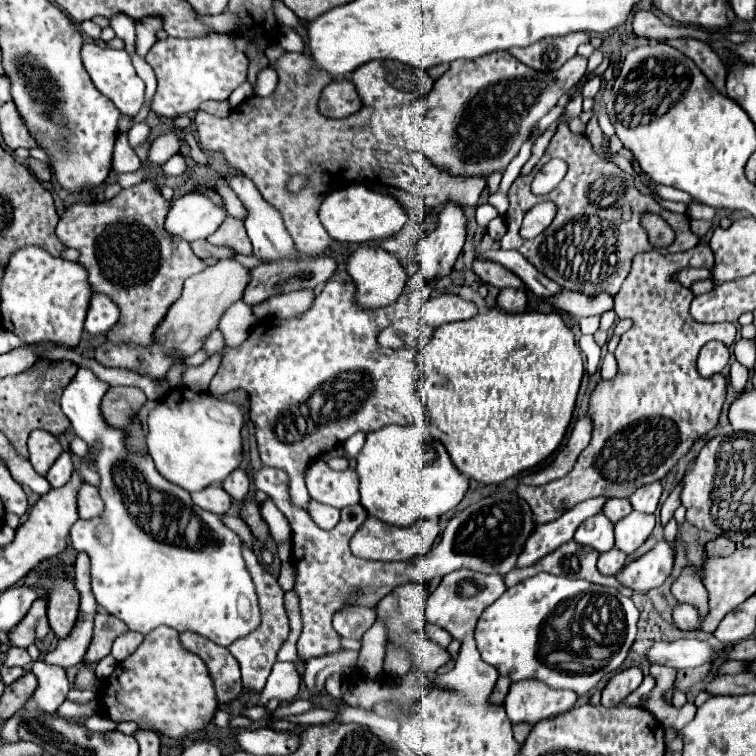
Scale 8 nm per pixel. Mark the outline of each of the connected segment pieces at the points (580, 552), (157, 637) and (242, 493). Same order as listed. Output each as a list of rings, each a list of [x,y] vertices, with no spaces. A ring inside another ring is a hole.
[[[566,542],[560,548],[556,548],[554,552],[550,552],[548,556],[544,556],[540,560],[540,564],[532,564],[528,568],[514,568],[512,572],[508,572],[504,576],[504,582],[508,586],[514,586],[530,576],[536,576],[538,572],[550,572],[556,576],[566,576],[566,578],[584,578],[588,582],[594,584],[604,584],[604,586],[616,586],[614,576],[604,576],[598,572],[596,568],[596,560],[598,560],[598,552],[594,552],[594,548]]]
[[[156,628],[144,638],[144,644],[114,670],[102,694],[106,718],[116,724],[134,720],[142,730],[156,730],[170,738],[180,738],[208,726],[208,720],[218,708],[214,684],[206,672],[206,664],[192,652],[180,648],[178,636],[174,628]]]
[[[234,470],[226,480],[224,480],[224,490],[234,498],[234,500],[244,500],[248,490],[250,490],[250,478],[244,470]]]

